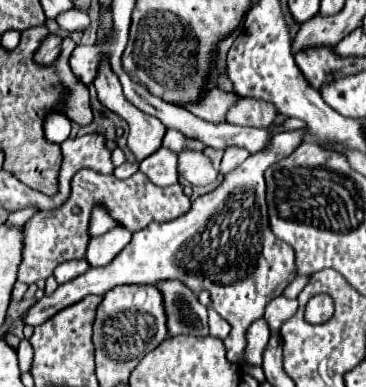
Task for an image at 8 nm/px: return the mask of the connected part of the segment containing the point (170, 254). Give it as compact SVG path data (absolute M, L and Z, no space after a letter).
M301 130L275 134L269 148L249 156L233 172L225 174L223 182L213 192L199 196L185 216L163 224L149 224L135 232L131 242L119 252L117 260L103 268L89 268L75 280L59 284L51 296L45 294L21 316L23 324L39 326L59 310L81 302L85 296L103 296L115 286L155 286L161 280L179 280L195 292L207 290L211 294L211 306L231 324L231 332L223 341L226 356L233 360L233 364L243 364L247 328L263 316L269 300L281 296L297 276L293 248L283 240L277 240L269 228L263 172L273 162L289 156L301 142Z

